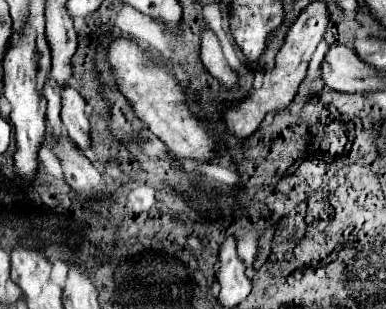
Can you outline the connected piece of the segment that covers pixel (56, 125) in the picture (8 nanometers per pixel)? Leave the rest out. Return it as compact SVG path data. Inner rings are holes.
M50 77L46 79L46 85L44 85L44 97L48 99L48 111L46 111L46 125L48 125L48 131L54 135L54 137L60 137L62 135L62 121L60 121L60 93L50 85Z

